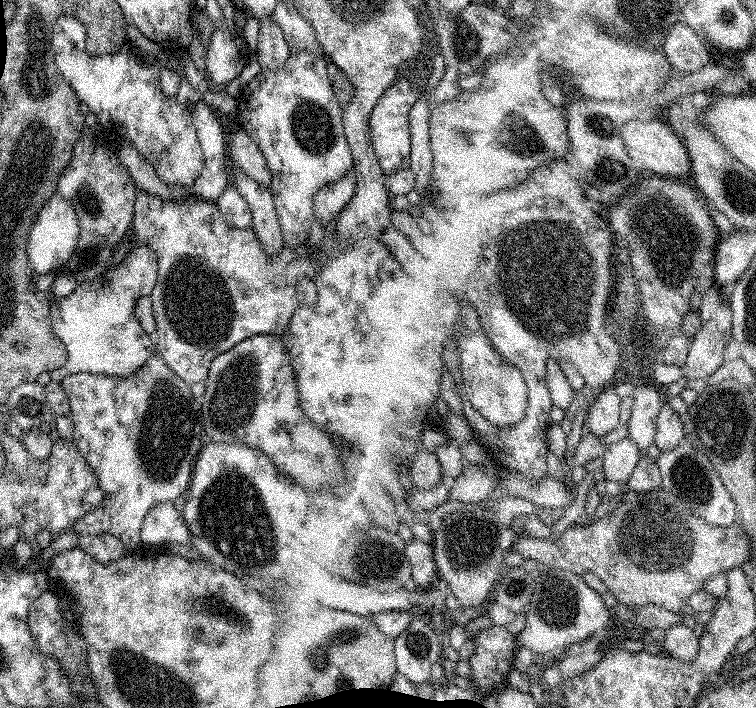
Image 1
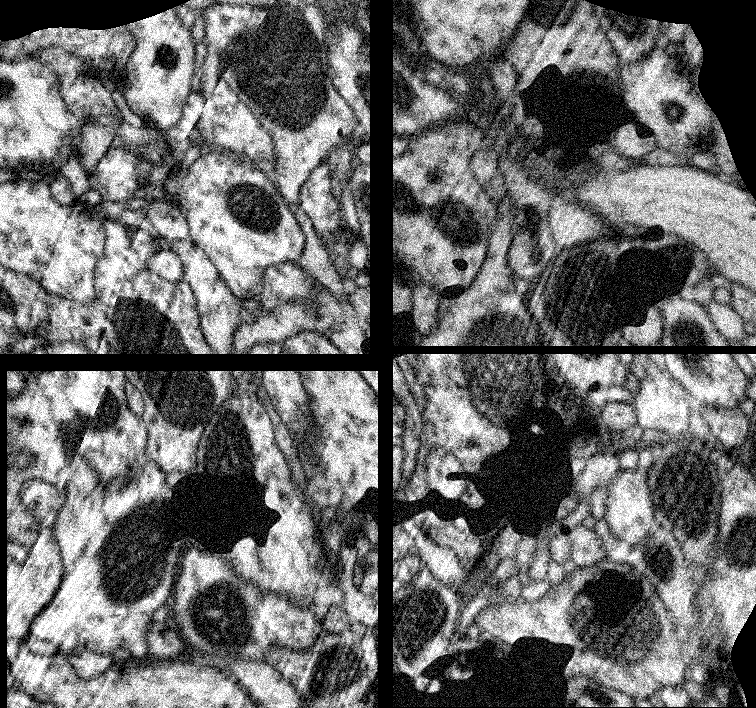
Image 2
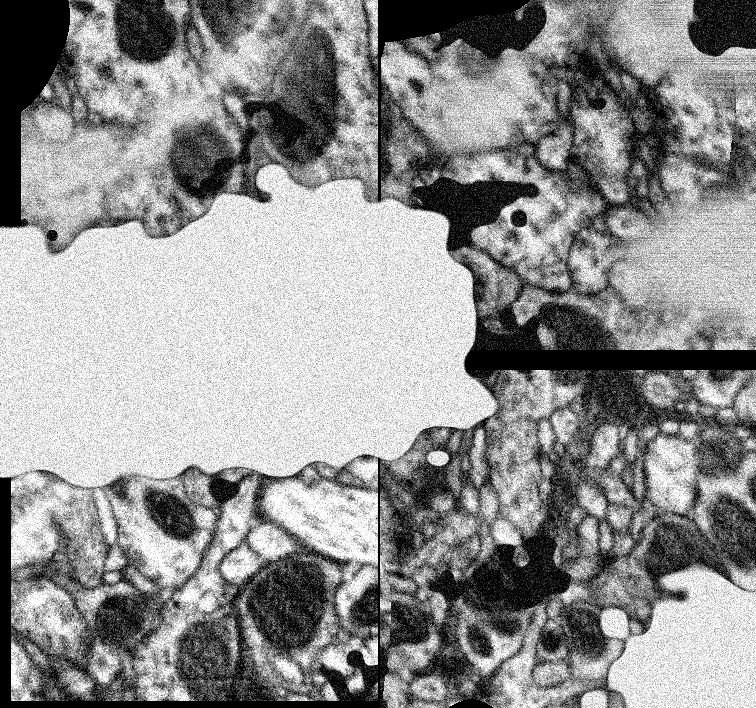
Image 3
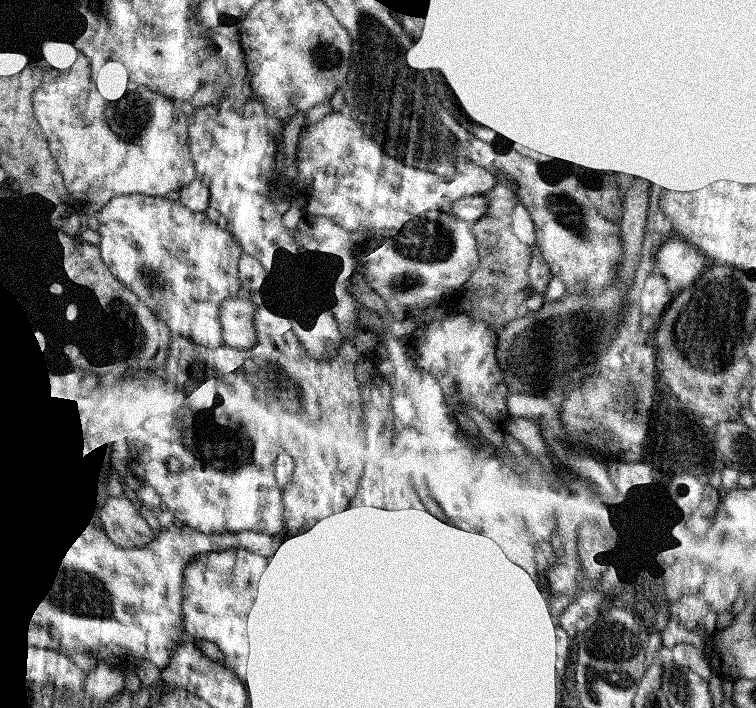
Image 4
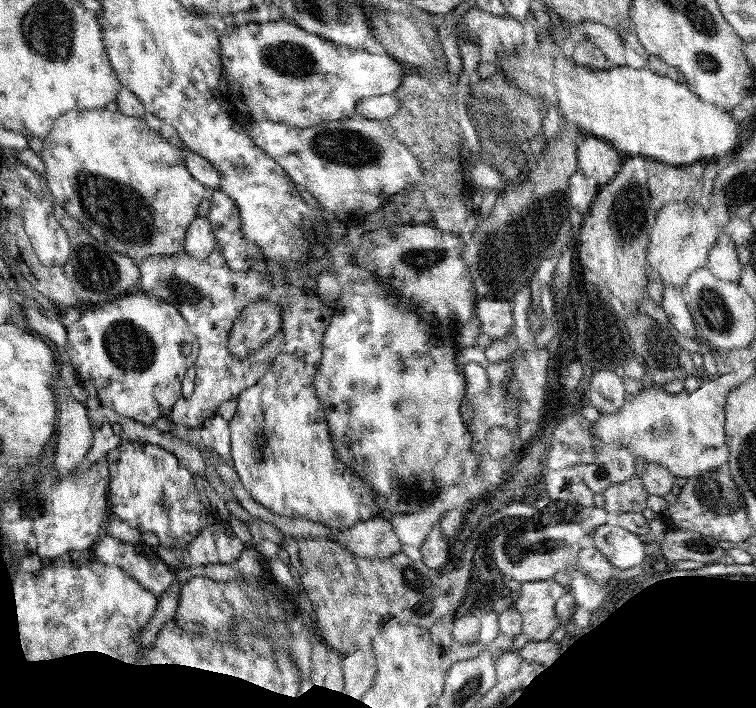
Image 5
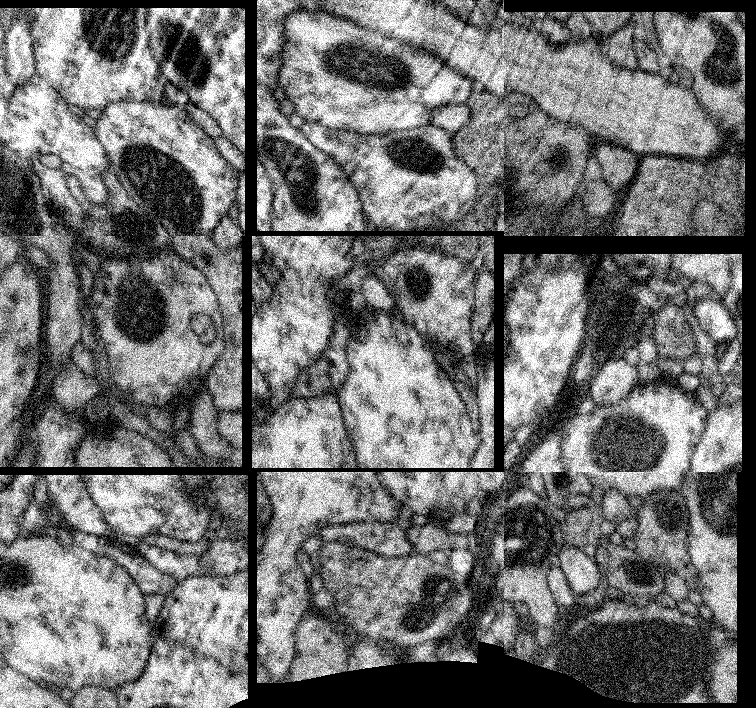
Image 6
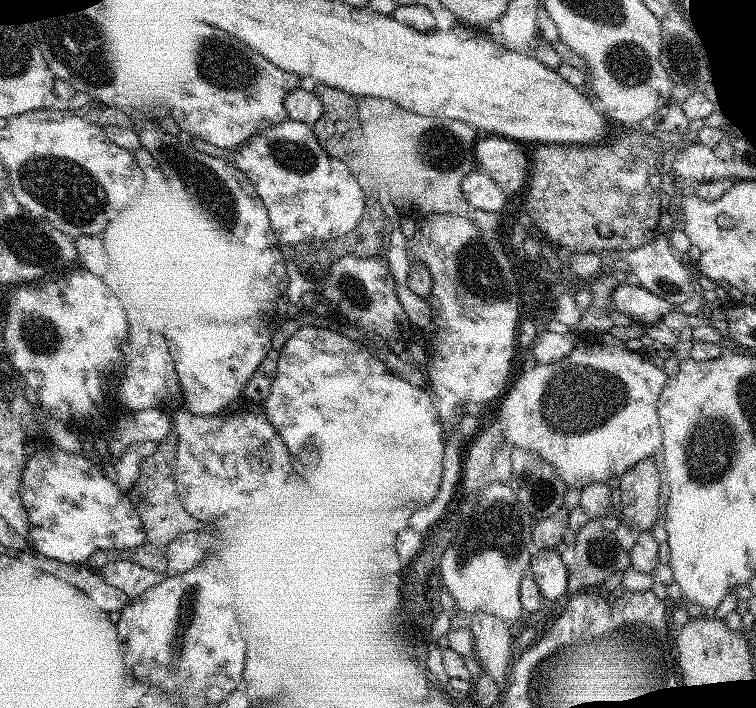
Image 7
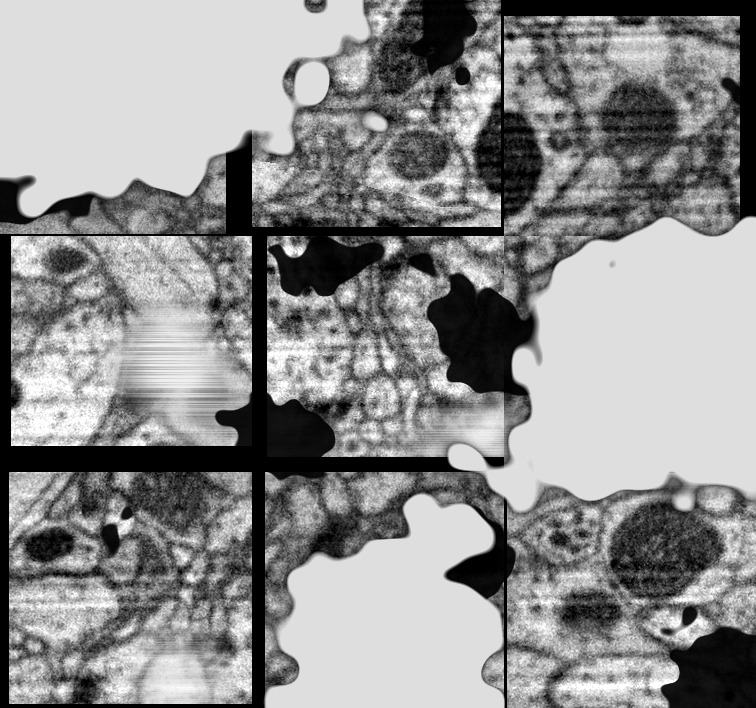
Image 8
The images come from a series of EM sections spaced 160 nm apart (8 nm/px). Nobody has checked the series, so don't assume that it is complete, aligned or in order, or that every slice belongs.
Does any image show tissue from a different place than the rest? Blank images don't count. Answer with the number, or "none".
8

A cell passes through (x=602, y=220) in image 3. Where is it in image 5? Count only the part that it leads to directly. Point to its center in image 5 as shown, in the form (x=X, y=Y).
(x=201, y=242)

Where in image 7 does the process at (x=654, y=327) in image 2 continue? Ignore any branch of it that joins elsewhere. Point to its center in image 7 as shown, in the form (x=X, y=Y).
(x=640, y=304)

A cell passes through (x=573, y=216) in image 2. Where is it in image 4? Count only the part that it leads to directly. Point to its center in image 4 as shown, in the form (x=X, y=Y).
(x=680, y=264)

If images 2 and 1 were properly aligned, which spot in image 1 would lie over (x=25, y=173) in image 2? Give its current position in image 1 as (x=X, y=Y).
(x=145, y=54)

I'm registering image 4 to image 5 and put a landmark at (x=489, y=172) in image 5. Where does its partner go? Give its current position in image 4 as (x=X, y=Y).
(x=547, y=274)

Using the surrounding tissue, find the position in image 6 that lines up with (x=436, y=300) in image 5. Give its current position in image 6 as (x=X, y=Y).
(x=435, y=315)

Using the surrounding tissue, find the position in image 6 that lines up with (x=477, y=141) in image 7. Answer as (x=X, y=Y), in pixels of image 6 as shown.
(x=587, y=149)

